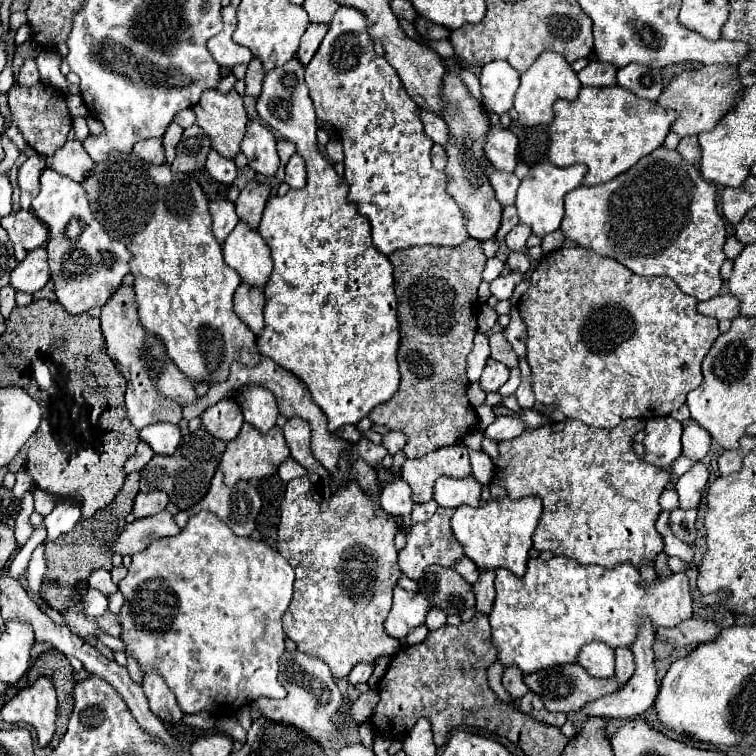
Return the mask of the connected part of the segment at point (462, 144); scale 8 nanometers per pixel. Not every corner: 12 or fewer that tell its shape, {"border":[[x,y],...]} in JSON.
{"border":[[445,74],[447,192],[467,232],[491,240],[503,206],[483,168],[489,116]]}

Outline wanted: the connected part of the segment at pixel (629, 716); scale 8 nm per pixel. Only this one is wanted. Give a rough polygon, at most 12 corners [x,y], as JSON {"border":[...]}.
{"border":[[651,628],[633,648],[635,676],[583,712],[635,720],[655,706],[659,684]]}

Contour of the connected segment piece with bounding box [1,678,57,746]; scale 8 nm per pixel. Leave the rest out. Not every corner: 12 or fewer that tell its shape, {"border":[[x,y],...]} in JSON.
{"border":[[39,678],[1,710],[9,724],[29,724],[39,746],[55,734],[57,696]]}

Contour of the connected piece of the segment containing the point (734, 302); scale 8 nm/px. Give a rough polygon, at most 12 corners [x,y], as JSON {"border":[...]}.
{"border":[[735,296],[699,302],[703,316],[733,320],[741,314]]}

